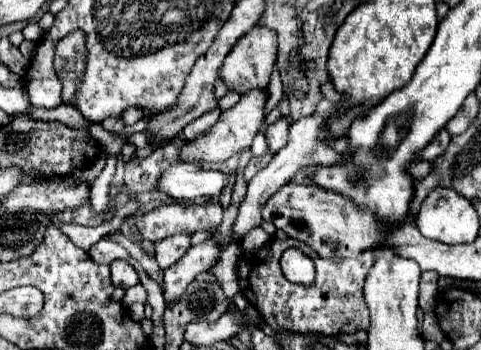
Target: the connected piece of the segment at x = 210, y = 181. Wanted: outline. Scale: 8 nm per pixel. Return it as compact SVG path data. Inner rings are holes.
M180 164L162 172L160 188L176 200L192 200L198 196L220 196L228 174L204 170L196 164Z

